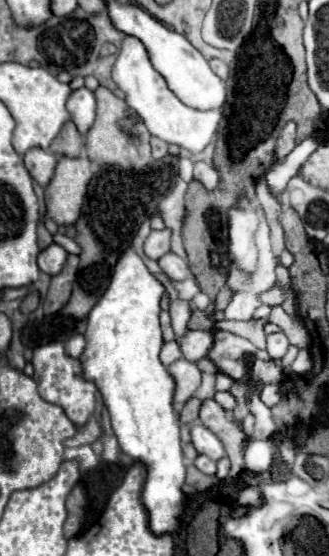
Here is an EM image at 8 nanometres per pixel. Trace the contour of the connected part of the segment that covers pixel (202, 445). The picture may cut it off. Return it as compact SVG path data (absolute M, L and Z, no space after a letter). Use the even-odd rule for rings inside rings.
M193 425L191 427L191 437L193 437L193 445L201 455L207 455L213 461L219 461L221 457L225 457L225 449L223 443L203 425Z

